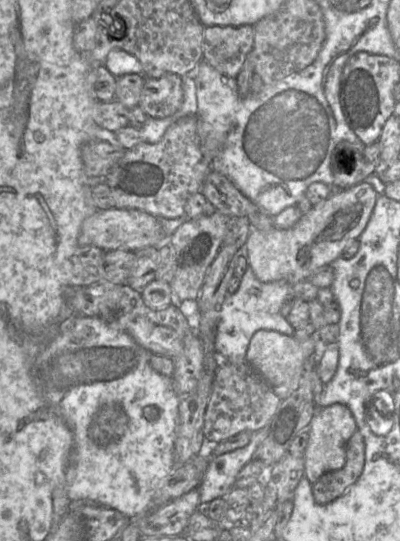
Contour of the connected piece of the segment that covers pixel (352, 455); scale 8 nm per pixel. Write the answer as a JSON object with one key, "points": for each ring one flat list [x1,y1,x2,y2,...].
{"points":[[356,430,346,445,345,465,336,471,324,474,312,484,316,503,327,504,344,494,361,476,365,465,365,442]]}

